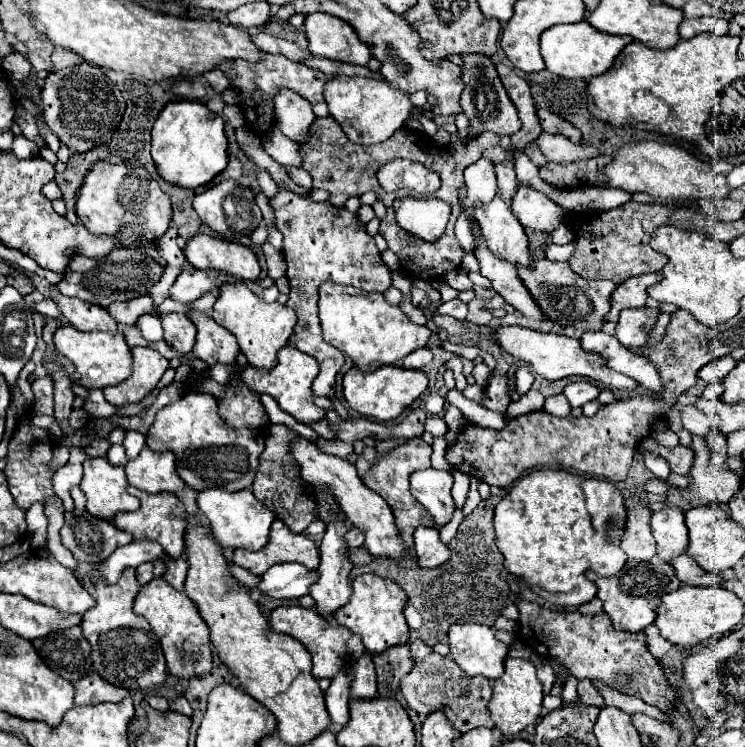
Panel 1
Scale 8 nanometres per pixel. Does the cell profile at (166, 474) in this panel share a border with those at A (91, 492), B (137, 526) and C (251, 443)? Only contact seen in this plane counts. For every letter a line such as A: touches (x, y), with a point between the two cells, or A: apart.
A: touches (125, 476)
B: touches (157, 492)
C: touches (174, 458)

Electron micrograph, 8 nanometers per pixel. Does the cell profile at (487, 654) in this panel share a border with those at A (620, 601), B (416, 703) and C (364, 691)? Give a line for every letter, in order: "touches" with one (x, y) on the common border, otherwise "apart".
A: apart
B: touches (466, 673)
C: apart

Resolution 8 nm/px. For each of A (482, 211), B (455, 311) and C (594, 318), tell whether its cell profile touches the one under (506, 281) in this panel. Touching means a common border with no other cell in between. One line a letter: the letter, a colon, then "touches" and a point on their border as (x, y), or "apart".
A: touches (489, 247)
B: apart
C: touches (529, 292)

